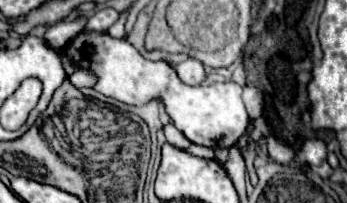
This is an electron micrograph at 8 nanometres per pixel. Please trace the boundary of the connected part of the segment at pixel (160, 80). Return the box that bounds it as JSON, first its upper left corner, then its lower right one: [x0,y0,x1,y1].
[64,30,250,148]

